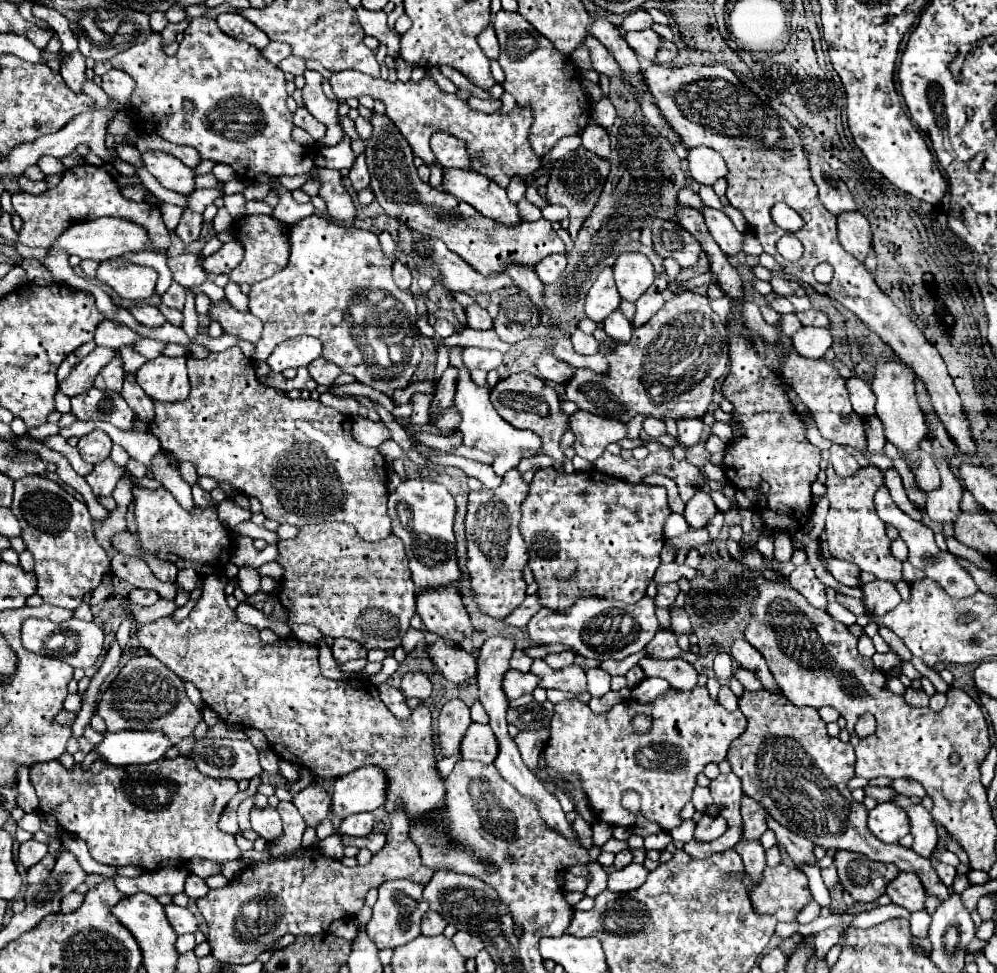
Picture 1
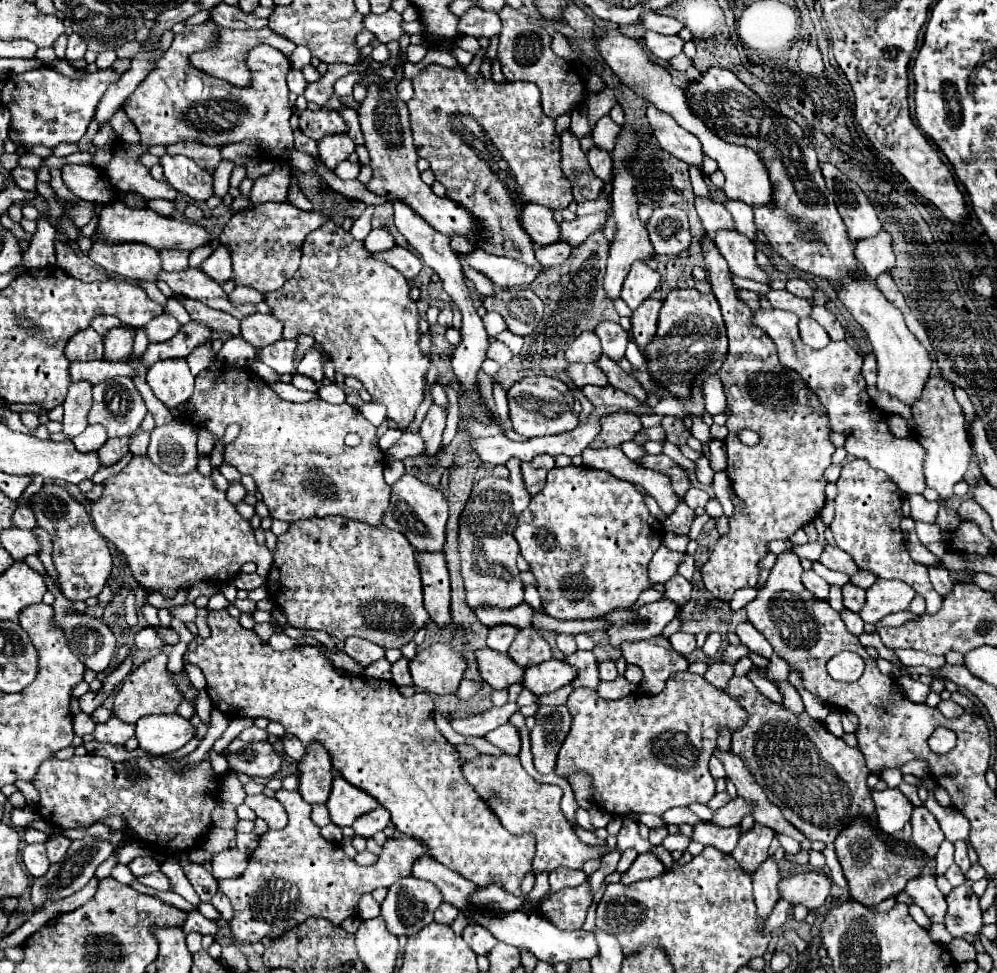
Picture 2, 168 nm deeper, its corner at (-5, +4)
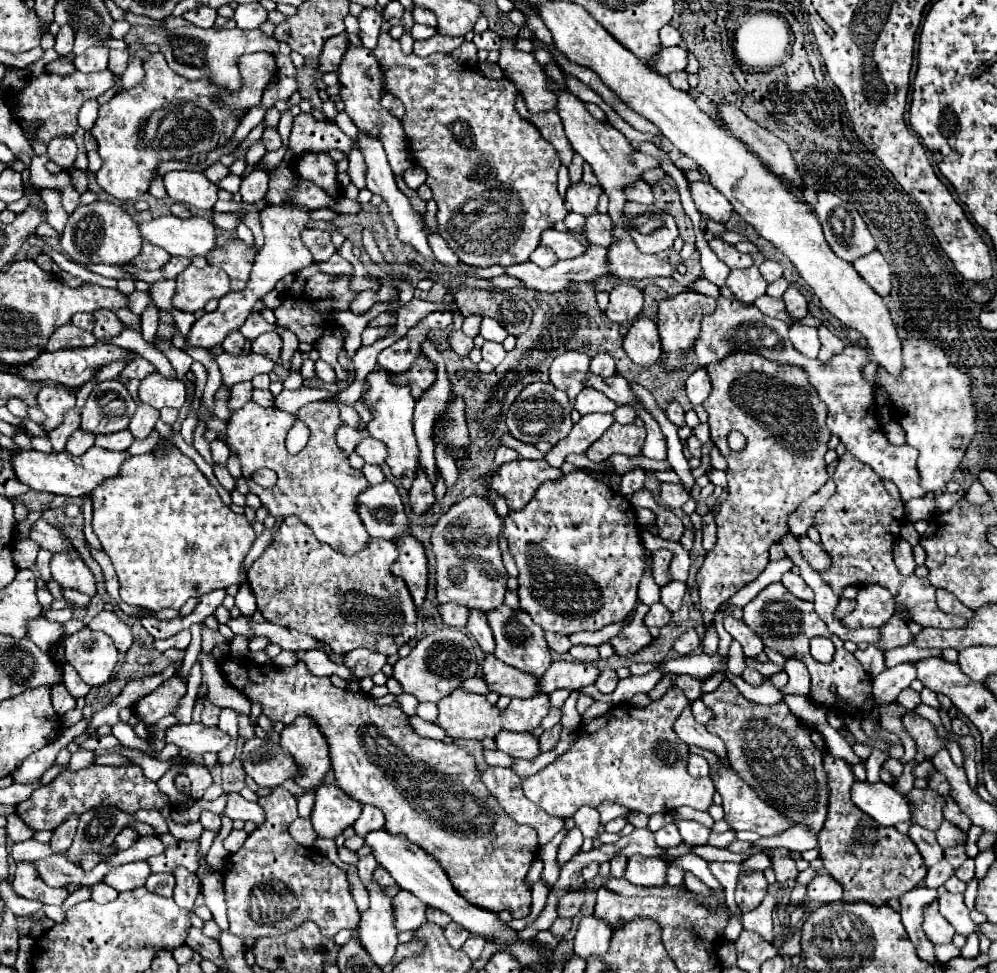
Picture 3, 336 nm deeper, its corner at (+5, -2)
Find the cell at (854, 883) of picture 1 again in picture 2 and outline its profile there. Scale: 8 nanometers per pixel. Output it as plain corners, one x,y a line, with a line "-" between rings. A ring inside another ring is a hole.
858,817
858,821
850,821
850,825
846,829
842,829
838,839
834,841
838,861
842,865
846,881
848,881
850,897
866,907
874,907
874,905
882,903
884,899
896,897
898,893
904,891
906,883
912,877
918,877
922,873
922,869
926,867
926,865
922,865
922,861
918,861
918,857
902,857
902,855
894,853
890,849
890,845
884,843
886,837
890,837
890,835
876,831
874,825
870,825
870,821
866,821
866,817

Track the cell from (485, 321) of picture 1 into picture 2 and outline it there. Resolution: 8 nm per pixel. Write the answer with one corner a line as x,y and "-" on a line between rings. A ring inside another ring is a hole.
488,313
482,321
484,321
484,327
486,327
488,335
492,335
492,337
496,337
498,333
502,333
506,329
506,323
504,323
500,313

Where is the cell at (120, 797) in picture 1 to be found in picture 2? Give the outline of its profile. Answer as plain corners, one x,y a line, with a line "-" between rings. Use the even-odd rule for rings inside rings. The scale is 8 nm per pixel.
217,708
212,709
210,720
207,734
198,745
198,749
180,761
168,757
140,757
122,763
112,763
110,759
98,755
72,757
68,761
58,761
58,759
44,761
32,781
32,785
40,793
40,801
38,801
40,817
62,829
86,829
92,823
96,823
98,821
96,817
100,815
122,815
128,819
128,829
156,855
178,857
198,847
212,829
210,811
218,799
218,783
216,777
212,777
212,767
206,757
216,739
222,736
230,723
230,719

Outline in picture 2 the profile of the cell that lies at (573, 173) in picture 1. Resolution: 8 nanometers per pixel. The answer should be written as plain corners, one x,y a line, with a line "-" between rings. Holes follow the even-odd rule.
566,129
560,135
560,139
562,139
562,171
572,183
574,199
584,201
598,197
602,189
602,181
590,171
586,153
580,149
578,139
570,129

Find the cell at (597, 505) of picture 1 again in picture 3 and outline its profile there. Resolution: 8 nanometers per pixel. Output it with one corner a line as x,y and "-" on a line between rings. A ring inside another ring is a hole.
572,471
556,481
542,483
524,509
510,511
504,517
502,535
520,571
520,605
544,631
562,635
598,631
600,627
622,621
634,611
636,589
644,575
644,545
632,503
606,483
582,471

